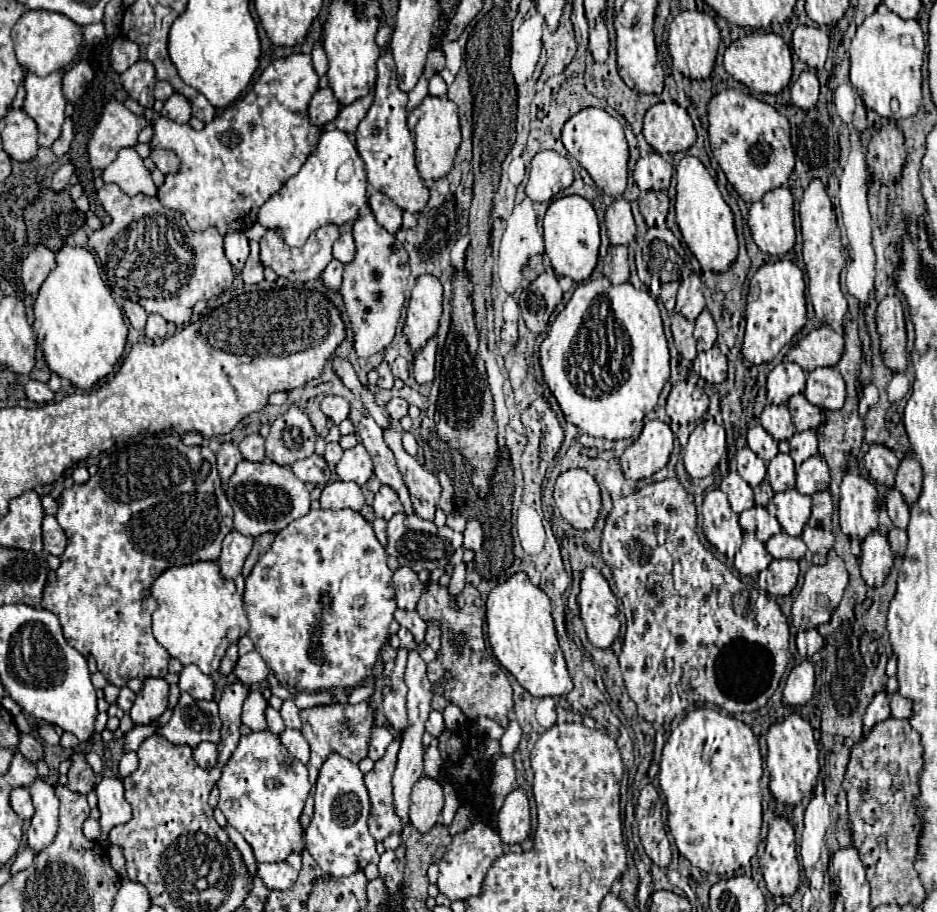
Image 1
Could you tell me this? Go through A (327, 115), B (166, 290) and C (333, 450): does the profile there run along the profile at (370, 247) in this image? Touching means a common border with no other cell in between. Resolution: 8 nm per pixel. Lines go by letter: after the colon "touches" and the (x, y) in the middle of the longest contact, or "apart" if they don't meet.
A: apart
B: apart
C: apart

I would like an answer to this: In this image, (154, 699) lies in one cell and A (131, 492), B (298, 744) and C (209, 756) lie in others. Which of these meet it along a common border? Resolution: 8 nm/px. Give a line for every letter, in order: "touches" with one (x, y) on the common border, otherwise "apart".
A: touches (153, 676)
B: apart
C: apart

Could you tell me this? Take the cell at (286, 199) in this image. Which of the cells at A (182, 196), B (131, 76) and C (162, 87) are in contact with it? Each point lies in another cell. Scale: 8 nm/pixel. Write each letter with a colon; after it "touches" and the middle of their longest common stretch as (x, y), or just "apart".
A: touches (289, 177)
B: apart
C: apart

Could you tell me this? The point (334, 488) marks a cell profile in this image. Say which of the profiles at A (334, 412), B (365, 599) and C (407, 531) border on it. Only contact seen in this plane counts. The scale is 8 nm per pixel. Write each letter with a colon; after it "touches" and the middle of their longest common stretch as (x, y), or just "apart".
A: apart
B: touches (341, 508)
C: apart

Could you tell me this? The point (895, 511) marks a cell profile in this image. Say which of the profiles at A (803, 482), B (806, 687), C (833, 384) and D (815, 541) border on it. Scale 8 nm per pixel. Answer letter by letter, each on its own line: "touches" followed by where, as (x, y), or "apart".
A: apart
B: apart
C: apart
D: apart

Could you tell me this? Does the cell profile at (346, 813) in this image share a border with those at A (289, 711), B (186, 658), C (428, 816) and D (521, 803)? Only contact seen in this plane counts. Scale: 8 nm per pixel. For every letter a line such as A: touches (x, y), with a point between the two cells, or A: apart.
A: apart
B: apart
C: apart
D: apart

